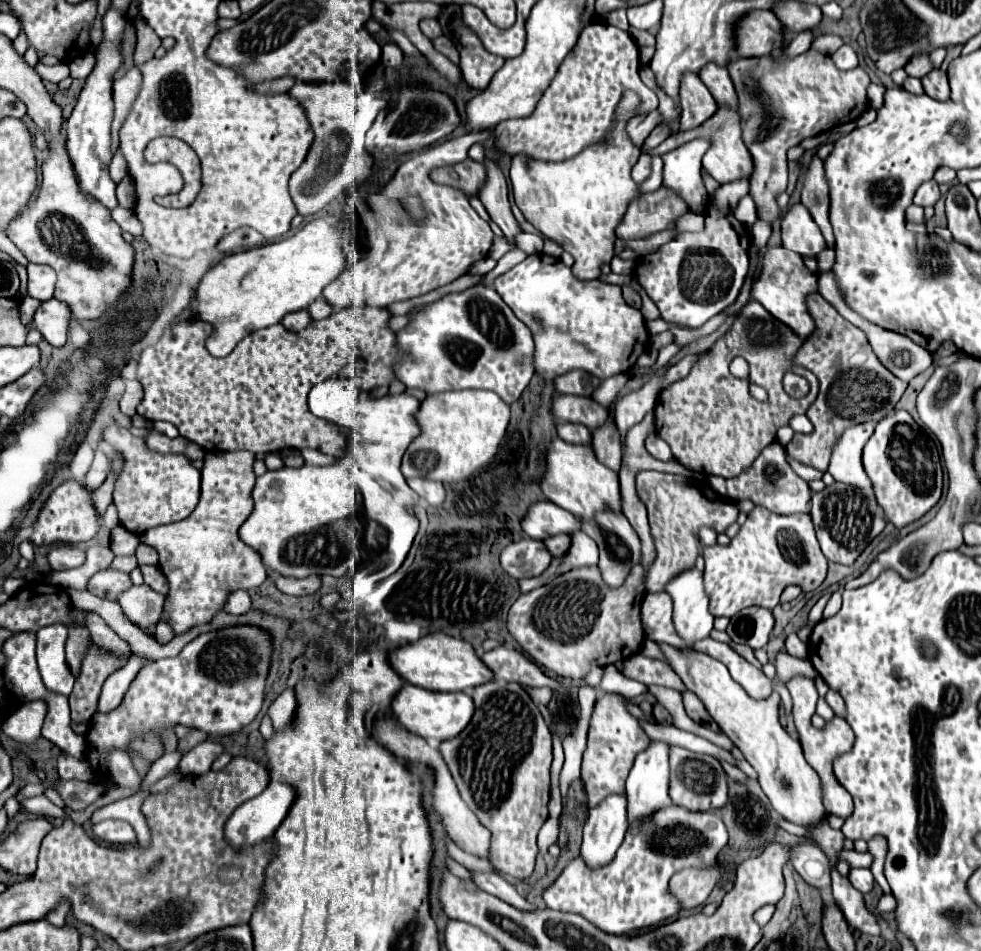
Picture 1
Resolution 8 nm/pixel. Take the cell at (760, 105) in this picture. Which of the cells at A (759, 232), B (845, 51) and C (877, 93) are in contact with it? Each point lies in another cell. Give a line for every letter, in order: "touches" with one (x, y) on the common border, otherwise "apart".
A: touches (765, 221)
B: touches (840, 68)
C: touches (866, 94)

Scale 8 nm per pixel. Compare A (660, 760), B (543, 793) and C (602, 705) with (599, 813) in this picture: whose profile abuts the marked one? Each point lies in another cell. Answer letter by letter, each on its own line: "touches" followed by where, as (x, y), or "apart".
A: touches (627, 805)
B: apart
C: touches (605, 797)

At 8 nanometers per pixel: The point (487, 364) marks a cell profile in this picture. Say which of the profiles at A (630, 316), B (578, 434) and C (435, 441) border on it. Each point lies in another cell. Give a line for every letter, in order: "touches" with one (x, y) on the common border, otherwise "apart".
A: touches (521, 322)
B: apart
C: touches (472, 389)

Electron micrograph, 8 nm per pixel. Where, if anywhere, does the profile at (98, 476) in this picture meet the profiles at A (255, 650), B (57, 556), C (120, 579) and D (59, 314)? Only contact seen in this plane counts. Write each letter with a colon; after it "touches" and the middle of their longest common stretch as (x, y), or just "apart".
A: apart
B: apart
C: apart
D: apart

